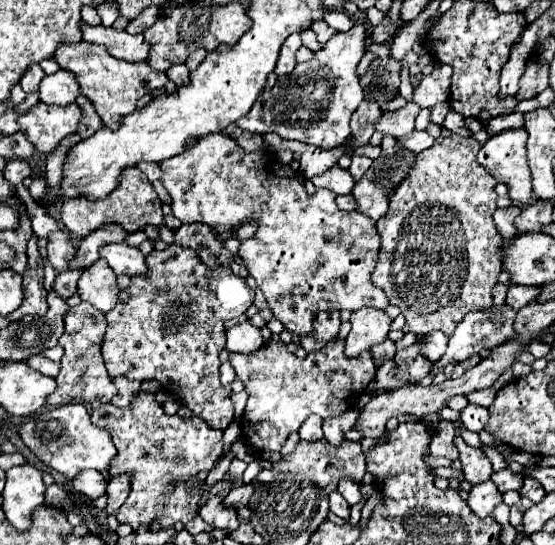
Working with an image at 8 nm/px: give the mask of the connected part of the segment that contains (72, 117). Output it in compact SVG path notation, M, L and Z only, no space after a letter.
M38 102L28 114L18 118L20 132L36 148L38 154L52 152L58 142L78 128L80 110L76 104L70 106L46 106Z

